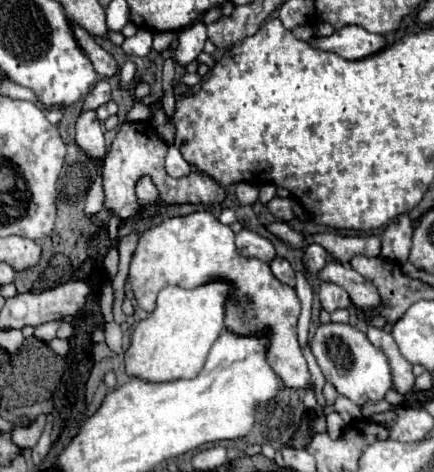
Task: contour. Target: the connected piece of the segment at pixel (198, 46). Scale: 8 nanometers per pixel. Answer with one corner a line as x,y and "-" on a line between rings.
195,22
191,28
177,32
177,38
179,38
179,46
175,50
175,62
177,64
187,66
203,52
203,44
207,40
205,30
207,28
205,28
203,22

